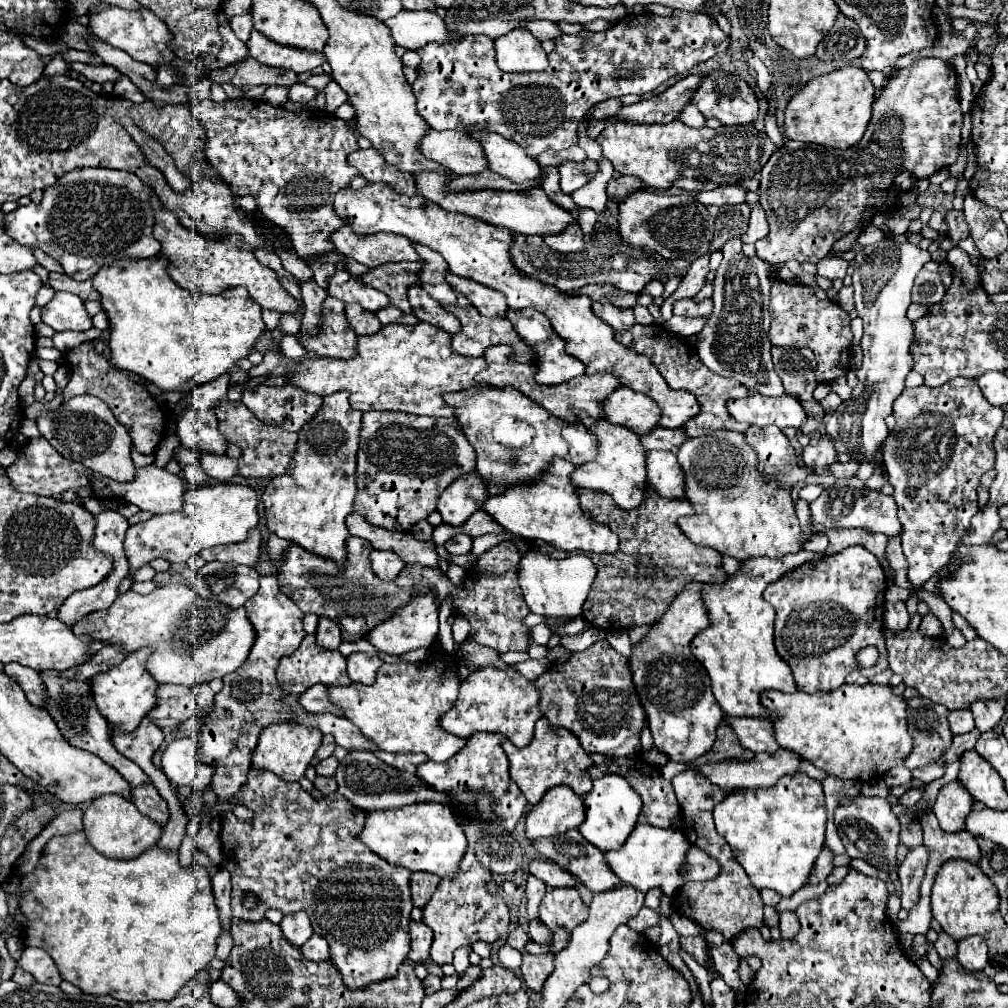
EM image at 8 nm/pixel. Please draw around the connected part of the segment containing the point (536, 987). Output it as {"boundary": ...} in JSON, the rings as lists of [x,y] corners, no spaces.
{"boundary":[[[523,954],[523,964],[521,964],[521,978],[525,986],[537,994],[543,990],[543,982],[549,978],[553,970],[553,960],[555,954],[543,954],[543,956],[529,956]]]}

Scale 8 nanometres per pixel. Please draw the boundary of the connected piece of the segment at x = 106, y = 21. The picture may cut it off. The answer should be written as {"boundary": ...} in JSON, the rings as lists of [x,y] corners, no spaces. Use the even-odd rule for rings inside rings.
{"boundary":[[[99,4],[103,10],[97,14],[91,14],[91,22],[89,22],[89,30],[101,38],[103,42],[107,42],[109,46],[117,46],[119,50],[127,52],[131,58],[147,62],[149,66],[153,66],[157,70],[159,66],[159,58],[167,58],[167,62],[171,62],[171,58],[175,58],[173,50],[169,48],[171,42],[171,32],[167,30],[167,26],[163,26],[163,22],[151,12],[151,10],[123,10],[111,4]]]}

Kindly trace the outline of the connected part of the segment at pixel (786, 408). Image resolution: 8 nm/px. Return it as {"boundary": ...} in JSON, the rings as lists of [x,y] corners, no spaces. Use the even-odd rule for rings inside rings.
{"boundary":[[[753,394],[747,398],[737,398],[727,402],[729,414],[739,422],[749,422],[755,426],[775,424],[777,428],[799,428],[807,414],[803,406],[793,396],[769,398],[761,394]]]}

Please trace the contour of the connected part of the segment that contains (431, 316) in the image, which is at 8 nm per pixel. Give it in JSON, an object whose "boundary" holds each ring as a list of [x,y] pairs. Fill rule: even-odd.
{"boundary":[[[411,286],[411,290],[409,290],[409,302],[411,302],[413,314],[421,322],[437,326],[437,328],[441,328],[441,330],[445,330],[449,334],[459,332],[461,322],[451,312],[447,312],[437,300],[433,300],[421,286]]]}

